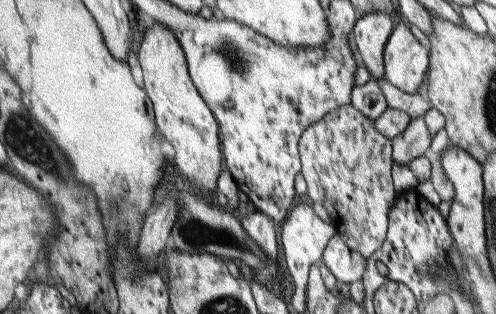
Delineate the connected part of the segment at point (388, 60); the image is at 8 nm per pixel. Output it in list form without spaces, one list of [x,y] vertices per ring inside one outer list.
[[[399,22],[383,48],[385,80],[407,94],[421,92],[421,82],[429,72],[429,52],[411,36],[407,22]]]

